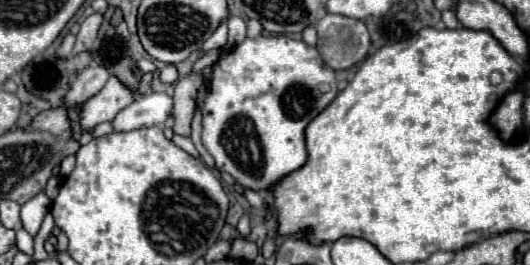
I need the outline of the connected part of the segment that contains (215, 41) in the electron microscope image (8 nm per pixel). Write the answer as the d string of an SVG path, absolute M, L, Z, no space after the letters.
M227 19L221 21L221 25L217 27L217 31L203 43L203 51L211 51L211 49L223 49L227 43Z

